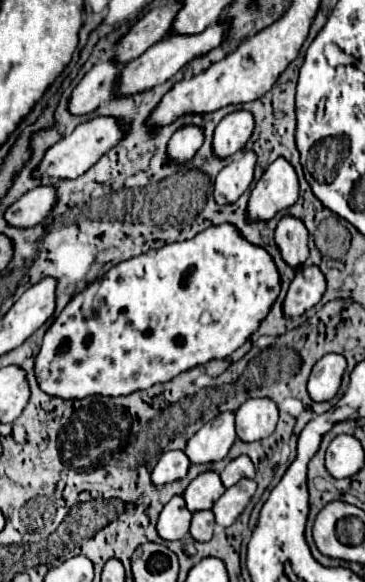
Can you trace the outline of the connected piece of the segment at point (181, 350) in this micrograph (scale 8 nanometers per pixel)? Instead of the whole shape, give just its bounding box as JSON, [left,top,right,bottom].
[36,222,280,398]

